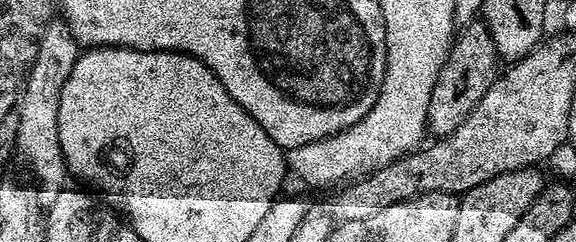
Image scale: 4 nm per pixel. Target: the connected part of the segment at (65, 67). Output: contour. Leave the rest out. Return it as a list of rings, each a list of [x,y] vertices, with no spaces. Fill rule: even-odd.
[[[53,21],[48,24],[46,33],[40,42],[38,57],[32,66],[32,72],[26,85],[22,101],[22,117],[18,121],[16,151],[24,154],[30,170],[40,182],[39,194],[50,201],[62,189],[60,183],[66,176],[64,154],[58,141],[58,101],[62,101],[62,85],[74,69],[78,58],[78,44],[63,22]]]

